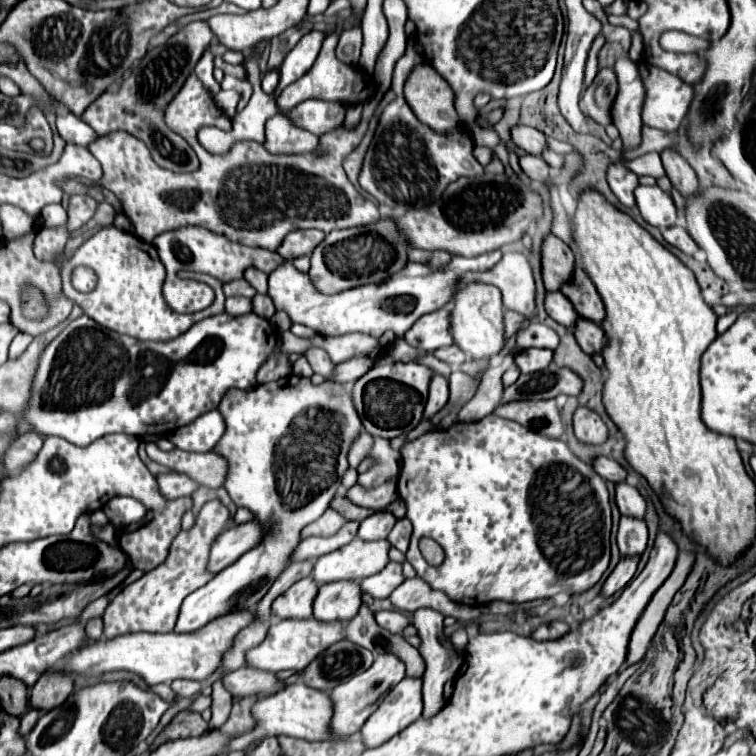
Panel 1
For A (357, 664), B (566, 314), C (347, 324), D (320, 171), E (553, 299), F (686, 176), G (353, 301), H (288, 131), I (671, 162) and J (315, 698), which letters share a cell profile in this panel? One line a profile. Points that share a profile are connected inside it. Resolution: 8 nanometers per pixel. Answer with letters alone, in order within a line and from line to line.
A
B E
C G
D
F I
H
J

